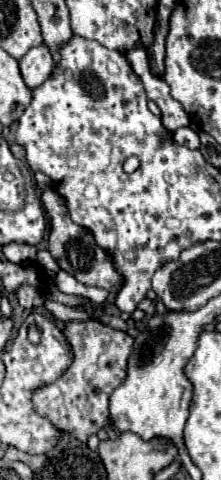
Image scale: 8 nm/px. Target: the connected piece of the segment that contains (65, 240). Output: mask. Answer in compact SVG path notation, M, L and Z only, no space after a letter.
M46 188L42 192L42 204L46 208L48 214L48 222L50 222L50 230L48 230L48 250L54 256L54 260L58 262L60 270L68 272L70 276L74 276L78 282L86 284L86 286L100 286L112 294L116 294L122 288L122 276L116 272L112 256L100 248L94 242L92 232L88 232L86 228L78 226L72 222L72 218L68 216L68 208L64 204L64 198L60 194L56 194L54 188Z

